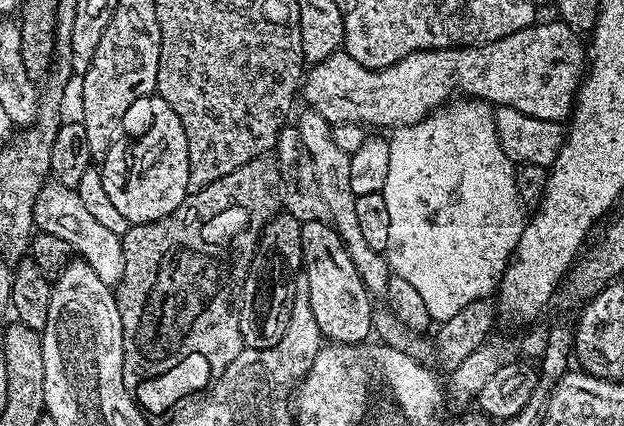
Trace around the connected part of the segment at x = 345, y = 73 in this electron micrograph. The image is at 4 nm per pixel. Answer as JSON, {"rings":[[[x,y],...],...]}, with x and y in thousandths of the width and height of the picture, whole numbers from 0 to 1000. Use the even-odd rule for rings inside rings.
{"rings":[[[894,45],[885,49],[865,47],[862,54],[841,63],[835,73],[822,73],[822,82],[809,82],[795,96],[785,96],[776,106],[739,106],[726,115],[670,115],[655,129],[649,129],[636,148],[630,148],[615,162],[593,162],[579,148],[572,148],[572,138],[566,138],[553,120],[545,120],[527,129],[527,138],[519,143],[506,143],[487,169],[482,192],[482,228],[487,228],[490,254],[508,261],[508,270],[514,270],[521,282],[532,289],[542,286],[569,286],[583,298],[595,293],[627,293],[625,298],[638,298],[641,293],[660,293],[673,284],[676,275],[683,275],[686,265],[702,256],[705,246],[724,235],[731,223],[740,223],[748,232],[763,237],[777,237],[793,251],[811,251],[827,256],[841,270],[854,270],[854,279],[873,279],[875,284],[907,286],[913,277],[921,251],[921,223],[928,216],[928,192],[934,188],[934,174],[944,153],[944,124],[938,113],[938,96],[933,96],[929,80],[923,70],[915,68],[905,52]]]}

